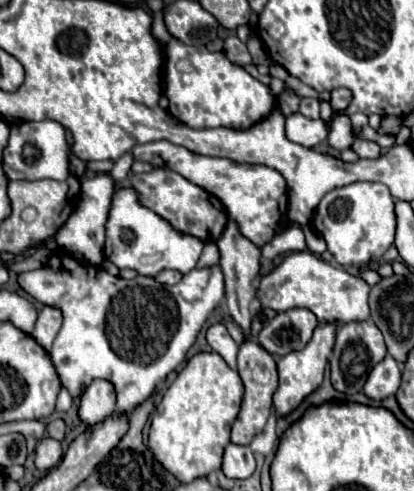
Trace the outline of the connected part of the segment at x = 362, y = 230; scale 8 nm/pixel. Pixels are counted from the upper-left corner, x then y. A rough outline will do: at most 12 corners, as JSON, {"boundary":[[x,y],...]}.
{"boundary":[[350,183],[320,201],[314,227],[338,265],[394,245],[394,197]]}

